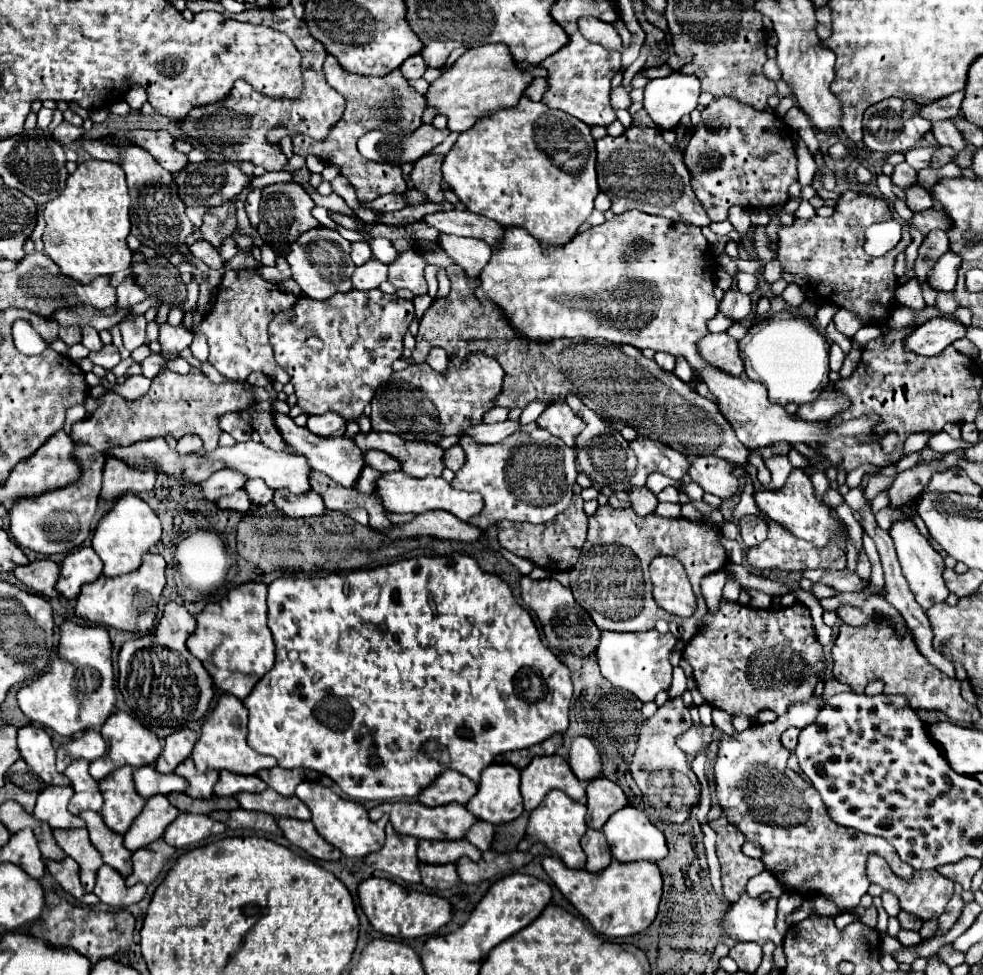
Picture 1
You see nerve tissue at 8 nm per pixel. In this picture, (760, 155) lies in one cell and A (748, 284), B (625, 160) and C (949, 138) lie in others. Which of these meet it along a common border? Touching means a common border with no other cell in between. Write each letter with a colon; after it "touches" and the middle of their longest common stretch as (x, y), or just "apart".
A: apart
B: touches (692, 189)
C: apart

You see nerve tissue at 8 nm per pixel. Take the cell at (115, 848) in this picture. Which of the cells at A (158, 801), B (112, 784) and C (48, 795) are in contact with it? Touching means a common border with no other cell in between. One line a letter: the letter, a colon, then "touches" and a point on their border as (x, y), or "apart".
A: touches (124, 845)
B: touches (107, 826)
C: touches (82, 820)

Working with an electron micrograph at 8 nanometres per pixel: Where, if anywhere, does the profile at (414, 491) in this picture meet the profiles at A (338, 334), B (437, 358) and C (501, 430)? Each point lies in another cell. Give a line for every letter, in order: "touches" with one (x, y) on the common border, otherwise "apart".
A: apart
B: apart
C: apart

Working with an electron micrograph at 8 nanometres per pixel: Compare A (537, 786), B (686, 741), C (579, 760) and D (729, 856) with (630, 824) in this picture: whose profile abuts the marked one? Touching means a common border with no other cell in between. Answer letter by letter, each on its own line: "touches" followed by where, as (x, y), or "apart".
A: apart
B: apart
C: apart
D: apart

